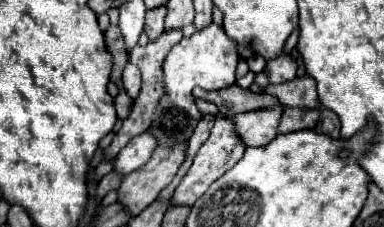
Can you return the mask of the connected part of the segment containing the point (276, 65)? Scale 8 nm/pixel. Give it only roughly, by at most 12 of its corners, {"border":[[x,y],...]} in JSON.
{"border":[[285,54],[267,62],[271,84],[295,78],[297,64]]}

